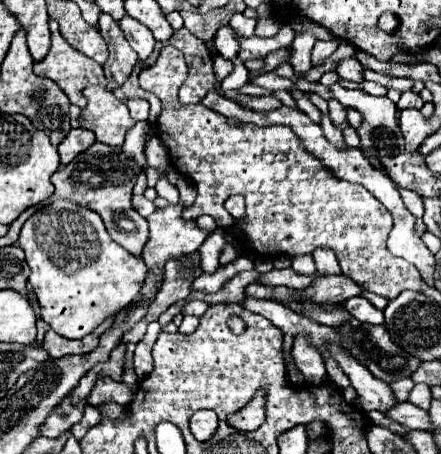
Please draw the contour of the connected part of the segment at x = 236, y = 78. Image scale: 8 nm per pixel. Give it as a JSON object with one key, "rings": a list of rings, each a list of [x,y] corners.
{"rings":[[[235,57],[235,59],[231,59],[231,63],[233,63],[233,71],[221,81],[221,89],[223,91],[239,89],[239,87],[243,87],[249,81],[249,71],[245,69],[243,61],[239,61],[239,57]]]}

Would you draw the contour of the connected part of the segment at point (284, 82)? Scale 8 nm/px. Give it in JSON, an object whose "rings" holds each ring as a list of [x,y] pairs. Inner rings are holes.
{"rings":[[[263,73],[257,79],[253,79],[251,83],[259,85],[259,87],[265,87],[269,91],[289,91],[291,87],[295,87],[295,83],[291,79],[283,79],[279,75],[275,75],[275,73]]]}

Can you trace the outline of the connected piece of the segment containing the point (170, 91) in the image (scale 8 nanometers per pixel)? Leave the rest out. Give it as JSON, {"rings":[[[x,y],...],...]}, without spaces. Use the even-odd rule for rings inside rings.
{"rings":[[[165,47],[157,63],[143,69],[139,83],[143,89],[155,93],[161,99],[163,111],[157,119],[157,135],[169,151],[171,167],[175,167],[185,179],[189,179],[197,189],[195,203],[183,211],[185,219],[197,219],[199,215],[211,215],[219,229],[227,231],[237,227],[245,235],[247,247],[251,247],[261,257],[277,255],[305,255],[313,253],[317,247],[331,247],[337,253],[339,265],[345,277],[359,281],[367,291],[377,293],[385,299],[395,299],[401,291],[421,291],[423,279],[415,265],[395,257],[387,249],[387,235],[393,227],[391,213],[383,209],[379,201],[363,187],[335,177],[317,157],[307,153],[295,133],[287,127],[255,127],[255,125],[231,125],[223,115],[207,109],[205,105],[181,105],[177,91],[187,77],[187,65],[183,55],[175,47]],[[233,195],[243,195],[247,203],[247,215],[243,223],[237,223],[227,211],[225,201]]]}

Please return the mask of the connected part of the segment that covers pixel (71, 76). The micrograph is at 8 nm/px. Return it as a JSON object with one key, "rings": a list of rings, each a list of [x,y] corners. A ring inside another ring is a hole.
{"rings":[[[49,21],[51,27],[51,49],[47,53],[47,57],[39,63],[35,63],[35,73],[39,77],[49,77],[51,81],[55,81],[63,93],[69,97],[69,101],[73,105],[79,105],[81,109],[87,105],[85,97],[83,97],[83,89],[95,85],[95,83],[105,83],[105,75],[103,75],[103,67],[97,65],[95,61],[91,61],[89,57],[85,57],[83,53],[79,53],[77,49],[73,49],[59,33],[59,27],[55,21]]]}

